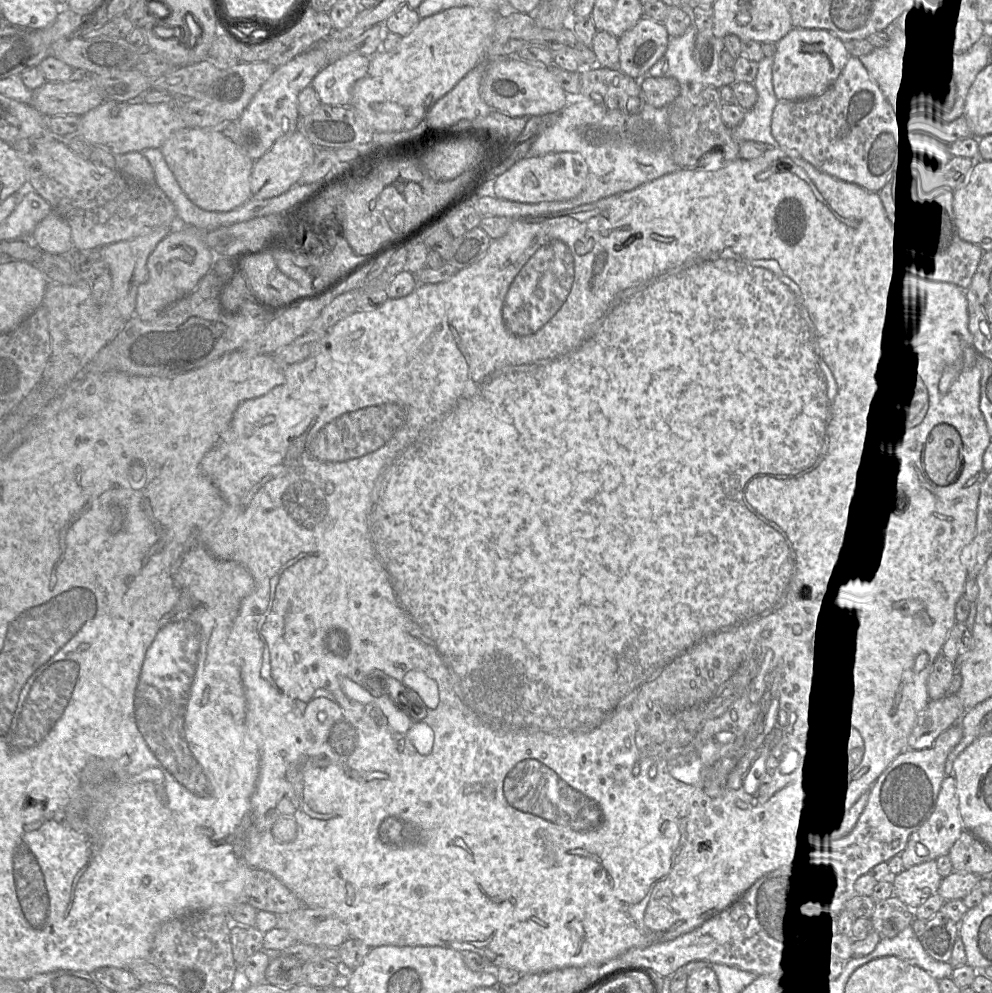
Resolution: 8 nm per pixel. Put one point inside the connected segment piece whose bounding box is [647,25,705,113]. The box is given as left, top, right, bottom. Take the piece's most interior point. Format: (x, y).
(677, 62)

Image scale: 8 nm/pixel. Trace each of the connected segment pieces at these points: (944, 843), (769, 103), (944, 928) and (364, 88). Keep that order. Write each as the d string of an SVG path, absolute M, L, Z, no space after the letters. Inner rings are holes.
M945 776L932 814L910 835L905 849L900 854L904 870L948 854L963 831L956 781L953 776Z
M773 56L758 62L758 72L753 84L757 90L757 101L751 110L745 111L742 122L730 128L737 141L754 141L777 146L771 132L774 108L778 102L772 83Z
M937 912L927 920L919 941L926 953L938 962L950 961L953 946L958 937L958 923L943 912Z
M455 7L423 18L391 52L371 56L367 74L352 89L351 108L380 133L414 129L430 108L485 57L497 15L477 7Z

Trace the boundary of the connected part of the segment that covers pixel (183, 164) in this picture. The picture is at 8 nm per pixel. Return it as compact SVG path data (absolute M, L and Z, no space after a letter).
M179 129L159 149L183 192L201 209L230 211L252 198L250 177L255 161L219 130Z

